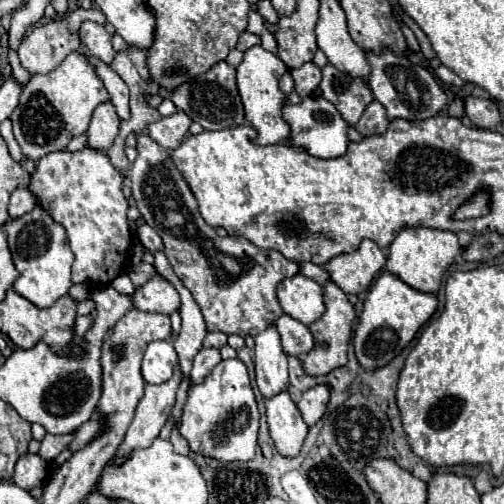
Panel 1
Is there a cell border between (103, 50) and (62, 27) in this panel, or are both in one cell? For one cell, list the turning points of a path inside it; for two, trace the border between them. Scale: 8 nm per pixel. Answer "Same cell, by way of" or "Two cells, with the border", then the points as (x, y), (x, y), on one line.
Two cells, with the border (81, 48), (80, 39), (78, 39), (78, 31), (80, 25), (83, 22), (86, 22), (87, 20), (96, 22), (97, 24), (104, 25)

